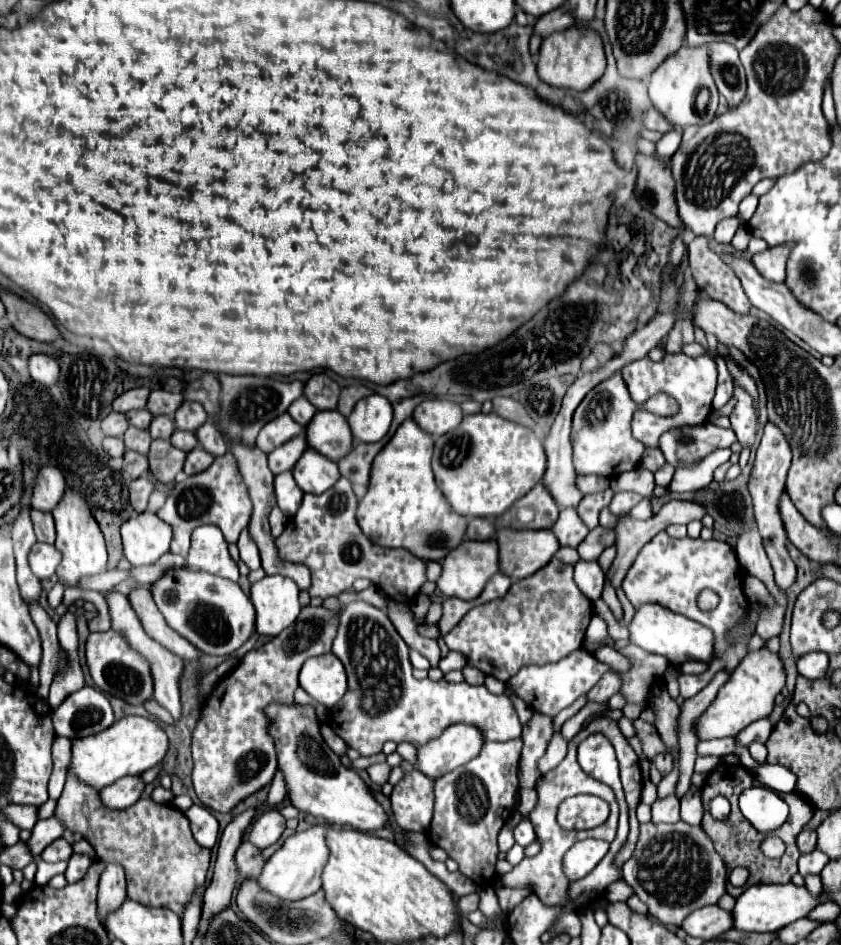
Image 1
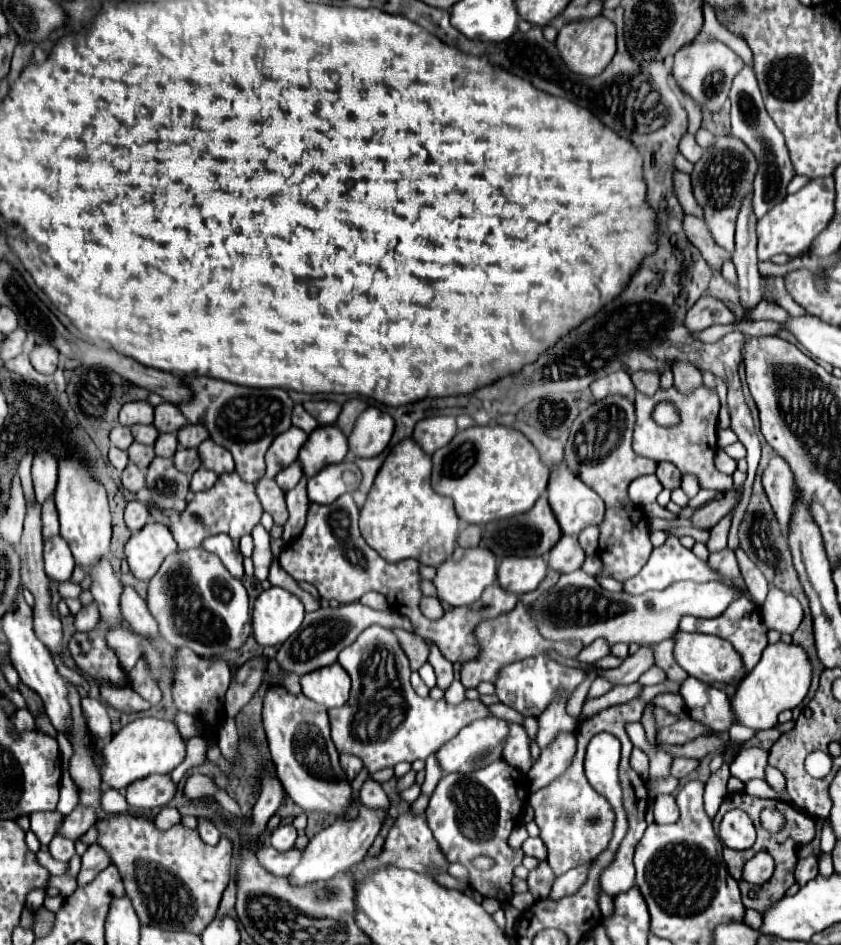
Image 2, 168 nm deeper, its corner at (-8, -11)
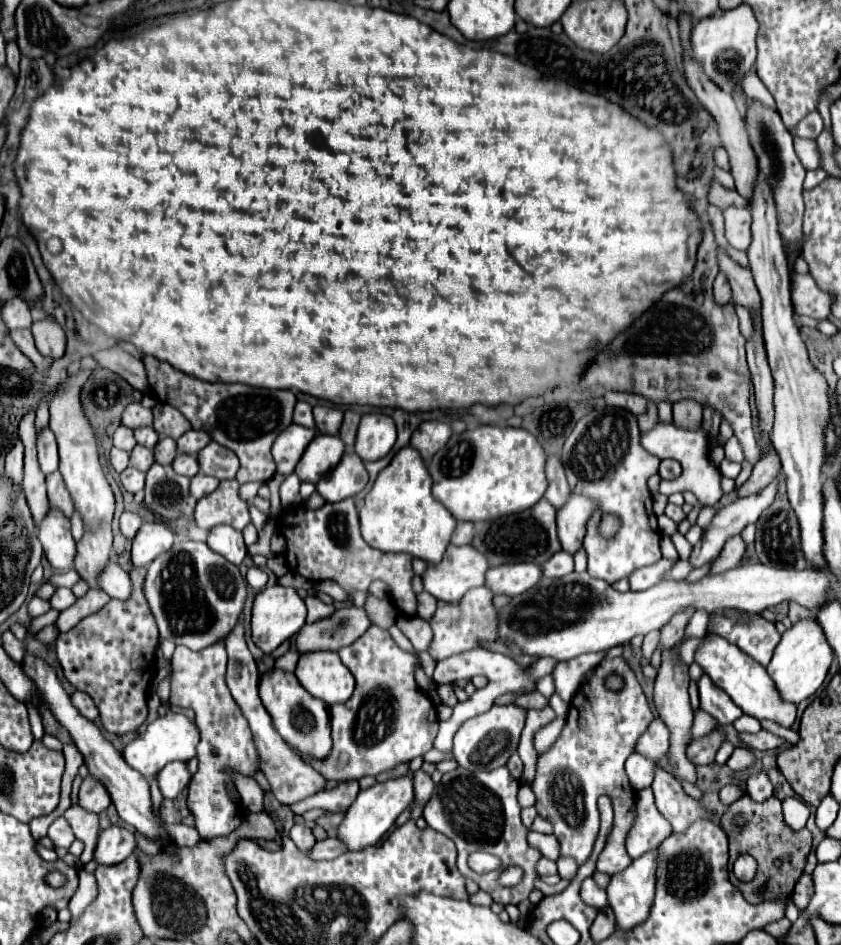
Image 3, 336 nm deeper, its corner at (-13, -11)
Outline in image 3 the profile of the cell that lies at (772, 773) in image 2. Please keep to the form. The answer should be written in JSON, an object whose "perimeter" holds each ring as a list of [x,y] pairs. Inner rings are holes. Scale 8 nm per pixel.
{"perimeter":[[[784,799],[782,801],[782,807],[784,807],[784,821],[788,823],[788,827],[800,831],[806,827],[806,821],[808,821],[808,807],[800,801],[800,799]]]}

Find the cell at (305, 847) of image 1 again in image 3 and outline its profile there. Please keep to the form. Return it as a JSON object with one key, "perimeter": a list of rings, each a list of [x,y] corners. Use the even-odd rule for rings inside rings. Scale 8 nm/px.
{"perimeter":[[[408,771],[398,779],[388,779],[384,783],[374,783],[372,787],[358,793],[354,805],[346,811],[342,825],[338,827],[338,839],[348,845],[348,851],[358,851],[368,845],[376,845],[380,837],[394,825],[396,817],[412,803],[414,799],[414,773]]]}

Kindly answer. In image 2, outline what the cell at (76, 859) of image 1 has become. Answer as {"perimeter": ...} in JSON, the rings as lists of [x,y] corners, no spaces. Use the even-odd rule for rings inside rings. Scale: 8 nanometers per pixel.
{"perimeter":[[[95,843],[87,849],[87,853],[81,857],[81,871],[77,875],[77,885],[83,887],[87,883],[91,883],[107,865],[111,863],[111,859],[107,857],[107,853]]]}

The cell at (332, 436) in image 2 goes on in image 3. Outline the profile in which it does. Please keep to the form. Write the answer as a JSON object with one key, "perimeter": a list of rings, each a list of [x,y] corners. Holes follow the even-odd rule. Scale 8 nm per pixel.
{"perimeter":[[[318,433],[316,439],[306,447],[300,463],[296,465],[296,475],[300,481],[318,483],[324,473],[332,471],[336,463],[340,463],[340,457],[344,455],[344,443],[336,435],[324,435]]]}

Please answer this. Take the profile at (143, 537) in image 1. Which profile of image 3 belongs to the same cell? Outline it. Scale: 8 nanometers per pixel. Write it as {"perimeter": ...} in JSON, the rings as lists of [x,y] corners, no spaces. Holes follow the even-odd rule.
{"perimeter":[[[144,523],[132,541],[132,563],[150,565],[158,555],[174,545],[174,533],[164,523]]]}

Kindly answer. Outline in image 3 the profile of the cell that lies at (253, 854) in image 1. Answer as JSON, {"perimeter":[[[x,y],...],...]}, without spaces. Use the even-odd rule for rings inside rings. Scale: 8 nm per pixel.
{"perimeter":[[[328,837],[324,841],[318,841],[312,847],[312,851],[308,851],[308,855],[312,859],[316,859],[316,861],[320,861],[320,859],[336,859],[342,853],[344,853],[344,847],[340,847],[340,839],[336,839],[336,837]]]}

